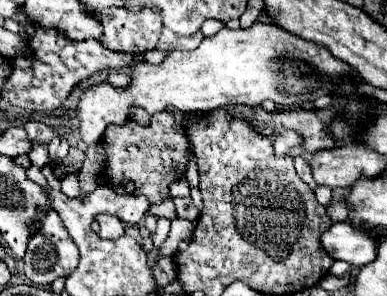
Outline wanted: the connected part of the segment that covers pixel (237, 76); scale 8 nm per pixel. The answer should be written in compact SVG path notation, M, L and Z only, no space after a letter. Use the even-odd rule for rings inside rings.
M254 22L244 30L222 28L218 34L204 38L192 52L174 50L156 66L138 62L132 66L132 86L126 90L110 84L96 84L82 92L76 110L80 136L86 146L98 144L106 126L122 126L128 120L130 106L144 108L148 114L166 112L168 106L192 112L214 110L228 104L260 106L264 100L272 100L276 106L296 106L302 98L308 102L336 92L344 78L360 82L356 70L352 70L346 62L332 58L324 46L296 38L278 26Z

